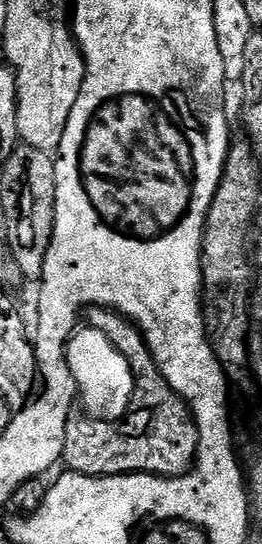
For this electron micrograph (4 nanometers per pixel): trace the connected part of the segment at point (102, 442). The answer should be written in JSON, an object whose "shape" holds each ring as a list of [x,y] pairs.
{"shape":[[[154,360],[138,367],[131,407],[118,422],[78,418],[67,424],[63,449],[65,462],[78,475],[108,478],[118,474],[157,474],[160,478],[182,478],[197,465],[198,421],[190,405],[167,383]]]}

